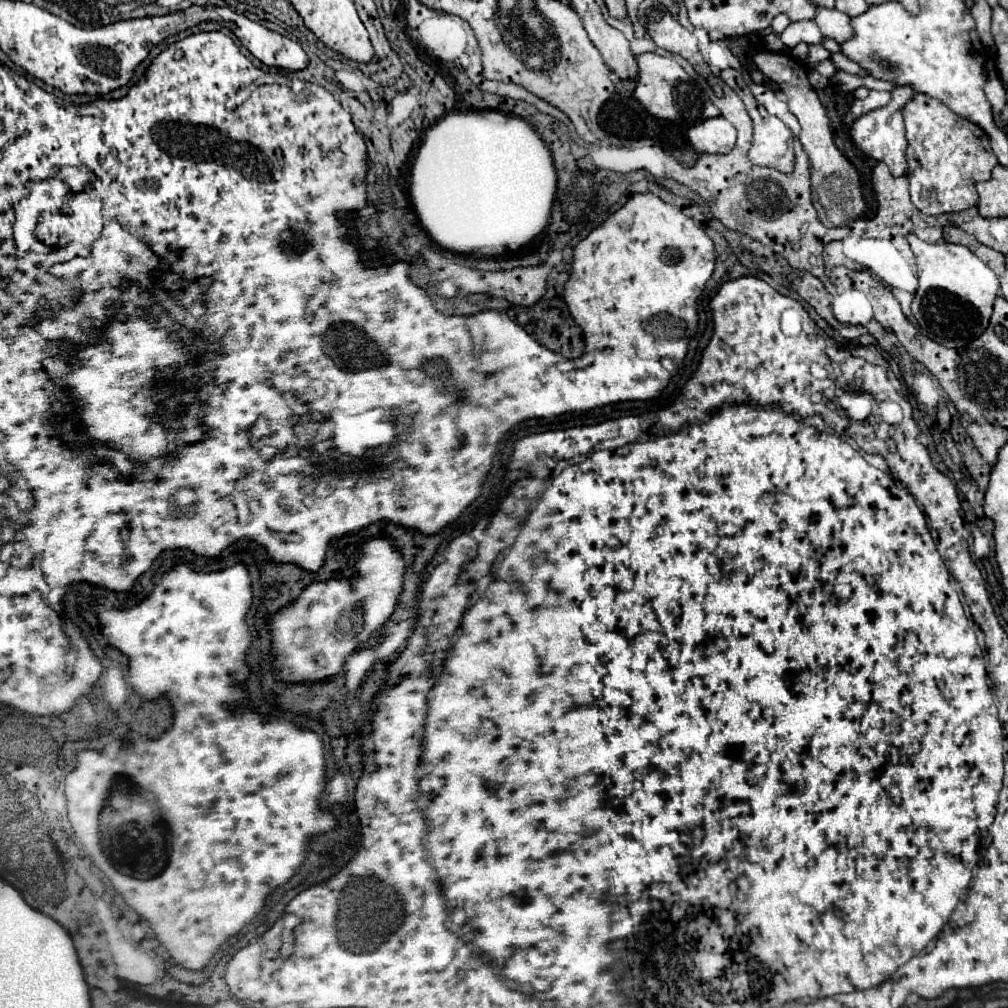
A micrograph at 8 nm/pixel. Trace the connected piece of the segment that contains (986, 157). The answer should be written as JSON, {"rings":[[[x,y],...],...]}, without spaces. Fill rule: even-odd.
{"rings":[[[915,94],[903,106],[903,120],[909,144],[907,178],[911,182],[911,202],[923,214],[933,216],[977,206],[975,184],[979,180],[989,180],[991,170],[997,166],[987,134],[927,94]]]}

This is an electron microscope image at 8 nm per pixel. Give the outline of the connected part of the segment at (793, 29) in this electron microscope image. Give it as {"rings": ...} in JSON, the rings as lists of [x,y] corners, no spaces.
{"rings":[[[801,20],[801,22],[791,22],[785,32],[781,34],[781,42],[787,48],[797,46],[799,42],[807,42],[807,44],[821,44],[823,34],[819,30],[819,26],[815,24],[815,20]]]}

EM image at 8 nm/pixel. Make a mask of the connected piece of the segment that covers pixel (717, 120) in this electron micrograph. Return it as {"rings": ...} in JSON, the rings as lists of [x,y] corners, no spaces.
{"rings":[[[715,116],[711,120],[703,120],[687,132],[689,142],[697,152],[725,154],[735,146],[735,128],[723,116]]]}

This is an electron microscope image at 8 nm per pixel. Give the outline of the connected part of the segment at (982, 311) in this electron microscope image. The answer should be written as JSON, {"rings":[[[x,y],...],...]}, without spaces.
{"rings":[[[915,234],[907,236],[917,258],[919,288],[915,292],[911,312],[917,318],[923,334],[943,346],[959,348],[969,340],[981,336],[989,326],[993,302],[999,292],[997,274],[983,264],[969,248],[949,242],[923,242]]]}

